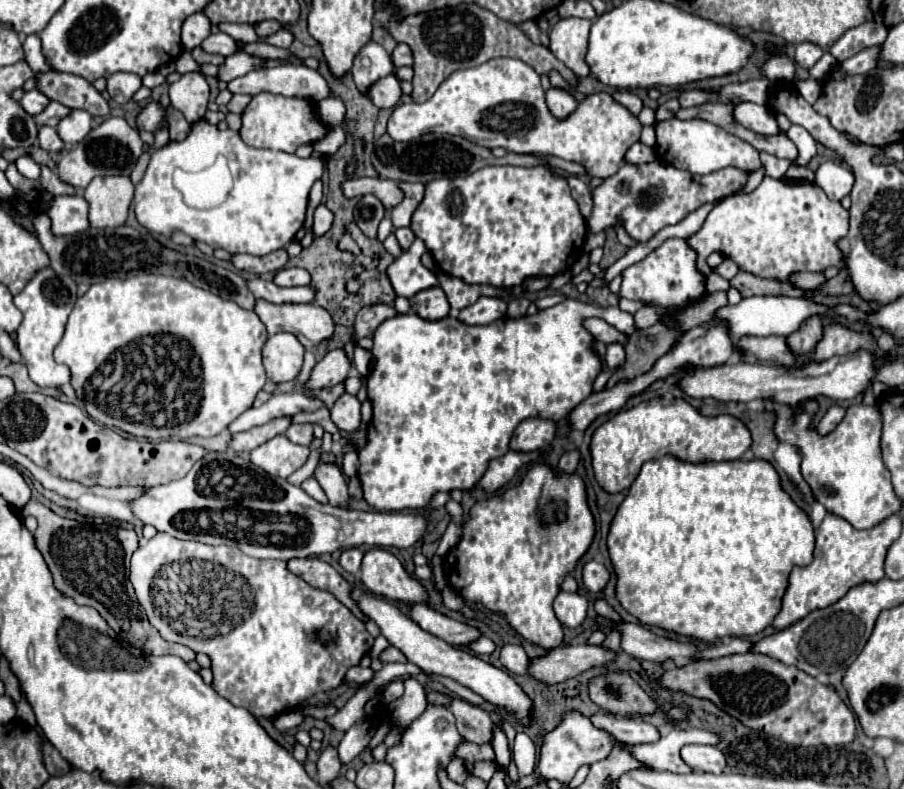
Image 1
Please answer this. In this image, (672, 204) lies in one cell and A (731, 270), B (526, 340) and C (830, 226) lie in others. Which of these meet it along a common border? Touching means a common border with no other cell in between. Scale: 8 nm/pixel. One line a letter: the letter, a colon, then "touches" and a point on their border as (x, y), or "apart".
A: apart
B: apart
C: touches (727, 196)

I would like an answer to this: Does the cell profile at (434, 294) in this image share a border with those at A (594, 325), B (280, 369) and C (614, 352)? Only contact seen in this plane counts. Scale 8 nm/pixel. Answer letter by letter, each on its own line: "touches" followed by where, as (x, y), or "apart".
A: apart
B: apart
C: apart

